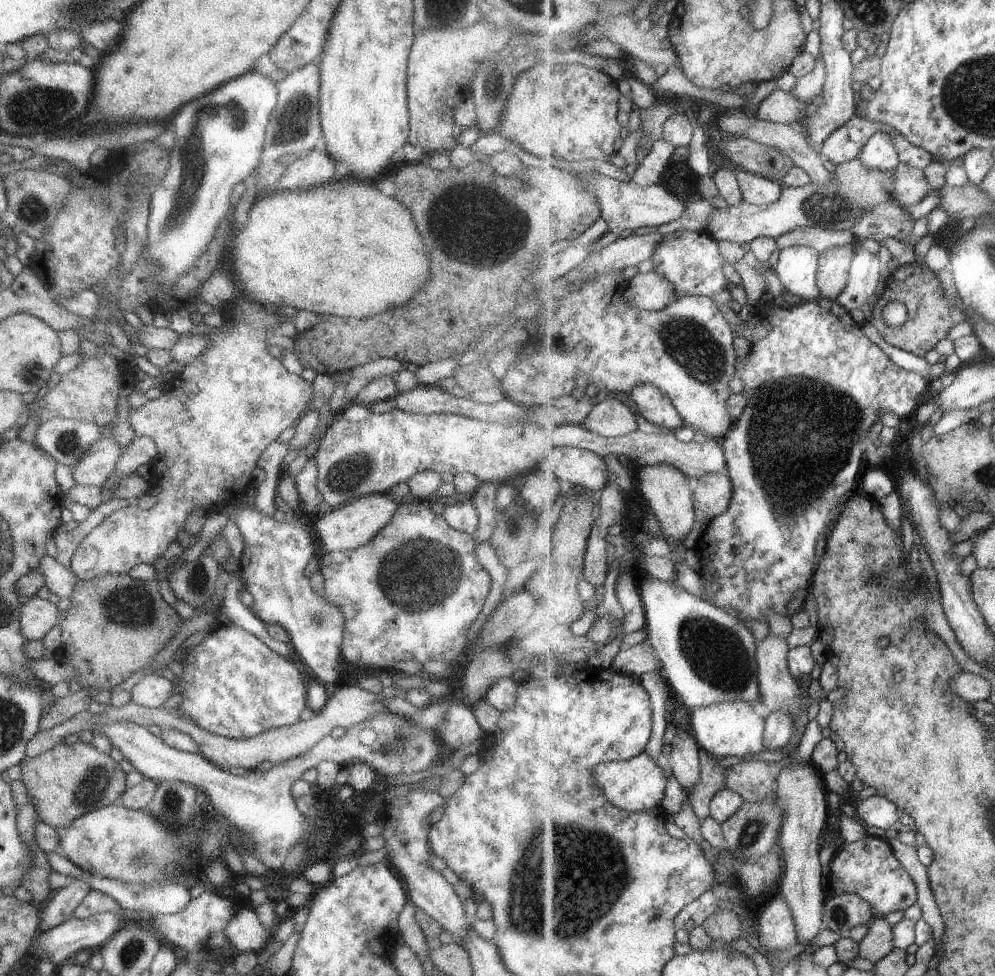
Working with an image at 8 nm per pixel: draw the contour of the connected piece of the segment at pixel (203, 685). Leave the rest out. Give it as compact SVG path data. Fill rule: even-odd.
M211 626L201 644L189 648L188 653L181 679L175 686L176 692L184 698L178 704L178 711L207 732L230 739L248 739L263 731L293 724L306 707L299 670L291 661L271 651L262 640L238 626Z

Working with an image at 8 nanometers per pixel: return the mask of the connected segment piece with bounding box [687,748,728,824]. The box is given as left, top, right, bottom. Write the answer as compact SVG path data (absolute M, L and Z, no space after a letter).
M701 748L701 782L688 794L688 802L694 808L701 824L711 823L711 801L728 783L727 767L719 764L719 758L707 749Z

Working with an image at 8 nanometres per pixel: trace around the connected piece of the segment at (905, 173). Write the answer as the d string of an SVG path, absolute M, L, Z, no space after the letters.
M901 162L895 168L891 190L896 200L904 206L919 204L931 191L925 171Z

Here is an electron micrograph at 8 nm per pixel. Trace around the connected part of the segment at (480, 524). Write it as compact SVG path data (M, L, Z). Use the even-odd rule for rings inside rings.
M491 481L482 482L467 497L475 508L478 518L476 527L472 532L472 536L477 543L487 541L493 532L497 517L494 498L499 485Z

